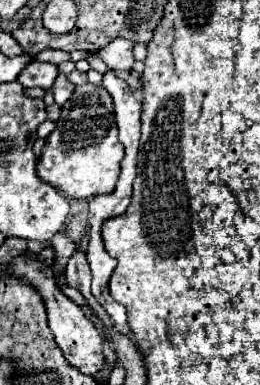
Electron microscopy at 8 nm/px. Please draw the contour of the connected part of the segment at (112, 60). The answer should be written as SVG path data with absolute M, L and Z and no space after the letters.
M114 39L112 43L108 43L108 47L100 49L96 55L108 65L110 71L124 71L124 69L132 69L134 65L132 49L134 49L132 41Z

